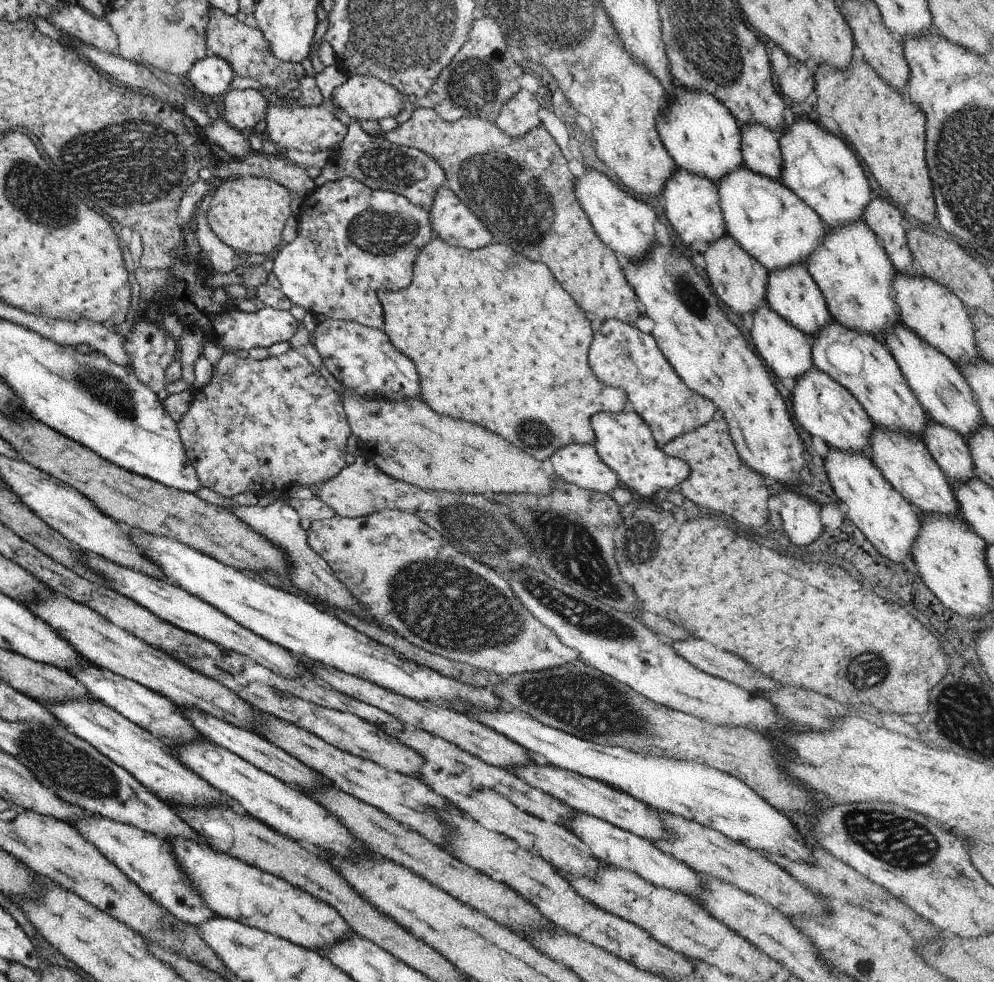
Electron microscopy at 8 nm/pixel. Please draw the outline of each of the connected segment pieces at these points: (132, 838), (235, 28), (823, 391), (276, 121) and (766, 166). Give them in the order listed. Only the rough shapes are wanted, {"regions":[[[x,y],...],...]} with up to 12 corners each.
{"regions":[[[92,813],[65,822],[175,919],[216,916],[167,840]],[[214,7],[207,55],[278,98],[299,89],[300,63],[279,62],[257,28]],[[815,367],[791,410],[827,448],[868,455],[873,424],[847,389]],[[268,106],[278,151],[331,150],[346,128],[329,107]],[[740,126],[743,165],[780,181],[777,135]]]}

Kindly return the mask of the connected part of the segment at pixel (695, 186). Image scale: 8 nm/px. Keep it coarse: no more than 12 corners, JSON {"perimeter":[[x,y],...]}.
{"perimeter":[[676,168],[658,210],[700,251],[725,236],[716,184]]}

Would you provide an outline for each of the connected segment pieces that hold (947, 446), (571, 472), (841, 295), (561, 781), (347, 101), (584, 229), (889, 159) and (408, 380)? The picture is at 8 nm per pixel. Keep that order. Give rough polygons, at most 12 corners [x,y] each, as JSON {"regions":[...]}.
{"regions":[[[928,419],[921,438],[950,484],[975,477],[964,439]],[[567,444],[548,459],[556,478],[609,495],[616,475],[593,444]],[[862,220],[804,266],[832,321],[881,341],[896,272]],[[542,760],[508,770],[576,812],[648,841],[670,838],[654,809]],[[354,75],[330,106],[357,122],[395,117],[405,98],[377,78]],[[414,109],[381,136],[430,157],[491,243],[549,266],[588,321],[634,325],[539,125]],[[864,60],[819,64],[819,116],[892,205],[926,228],[935,204],[923,112]],[[326,318],[309,338],[365,398],[419,399],[415,366],[382,329]]]}

